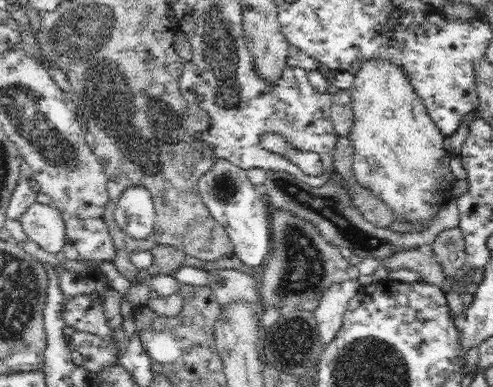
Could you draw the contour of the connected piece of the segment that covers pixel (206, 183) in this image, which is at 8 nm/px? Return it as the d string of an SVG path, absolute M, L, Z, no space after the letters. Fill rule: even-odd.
M217 158L213 167L200 177L197 187L214 221L229 234L236 257L255 270L262 267L265 256L271 253L272 231L267 217L272 209L266 198L260 195L255 190L255 185L249 181L247 170L226 159Z

